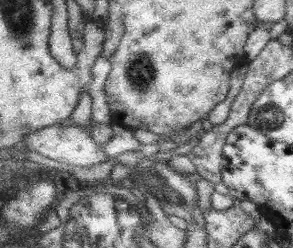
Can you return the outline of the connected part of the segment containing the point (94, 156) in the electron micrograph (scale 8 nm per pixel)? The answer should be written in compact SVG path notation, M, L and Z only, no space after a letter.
M52 125L27 134L29 150L76 166L96 166L110 157L78 125Z

